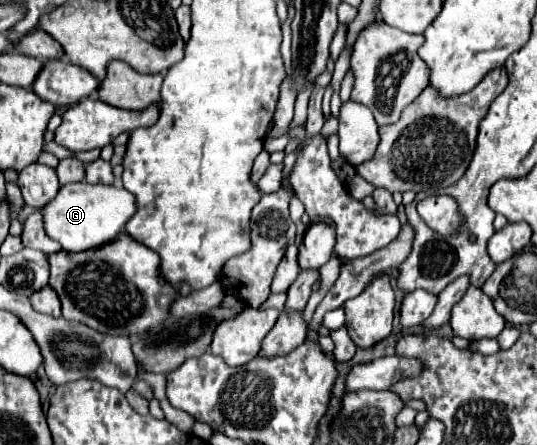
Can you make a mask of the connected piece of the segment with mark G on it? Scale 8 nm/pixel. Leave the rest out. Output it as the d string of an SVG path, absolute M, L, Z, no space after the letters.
M69 183L59 189L55 199L51 199L43 207L43 225L45 233L59 241L61 247L69 253L87 251L93 247L101 247L113 241L121 231L129 217L135 213L135 197L115 185L91 185L91 183Z

